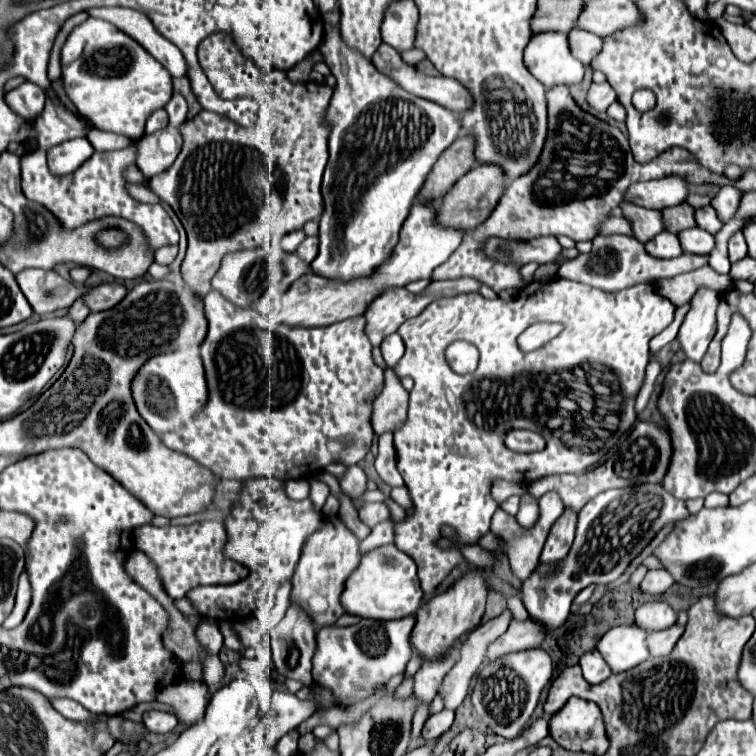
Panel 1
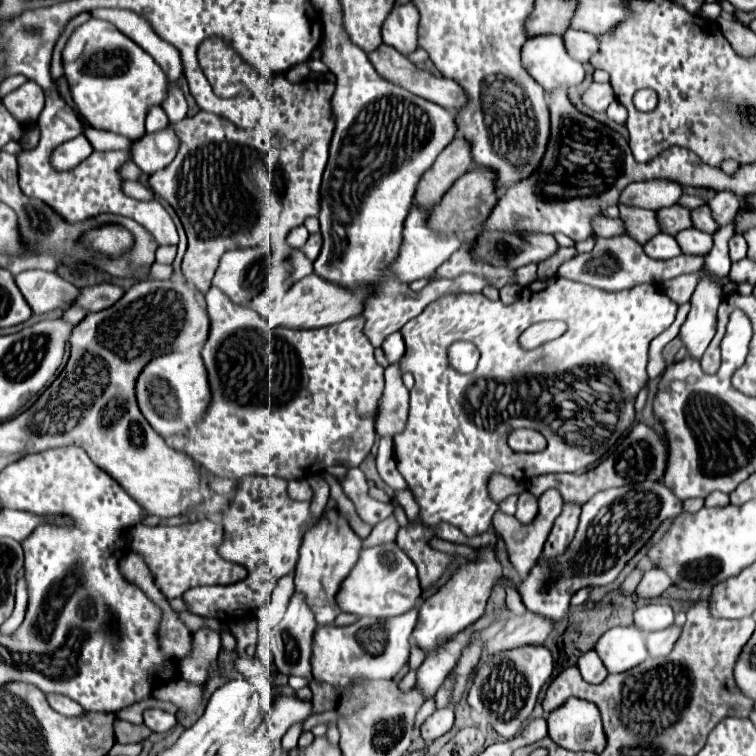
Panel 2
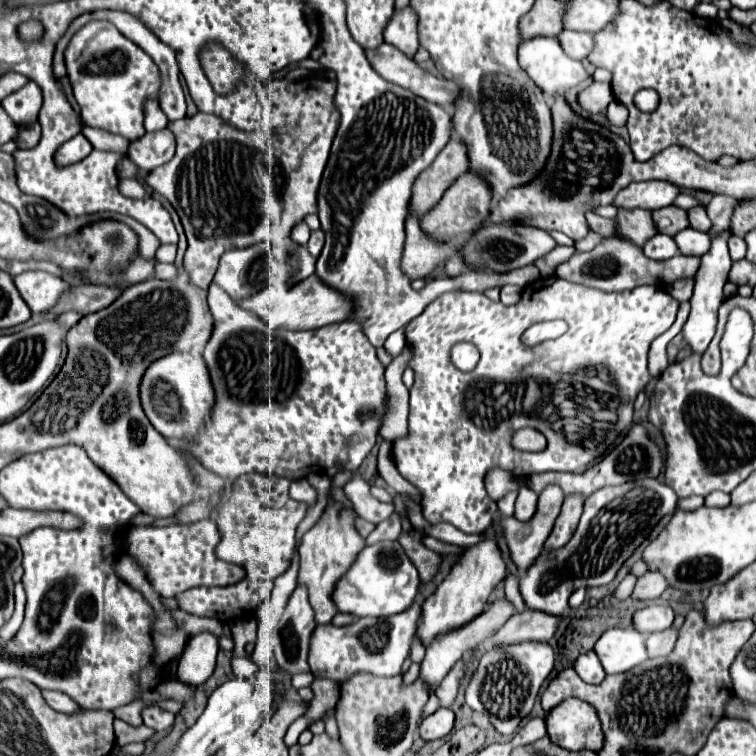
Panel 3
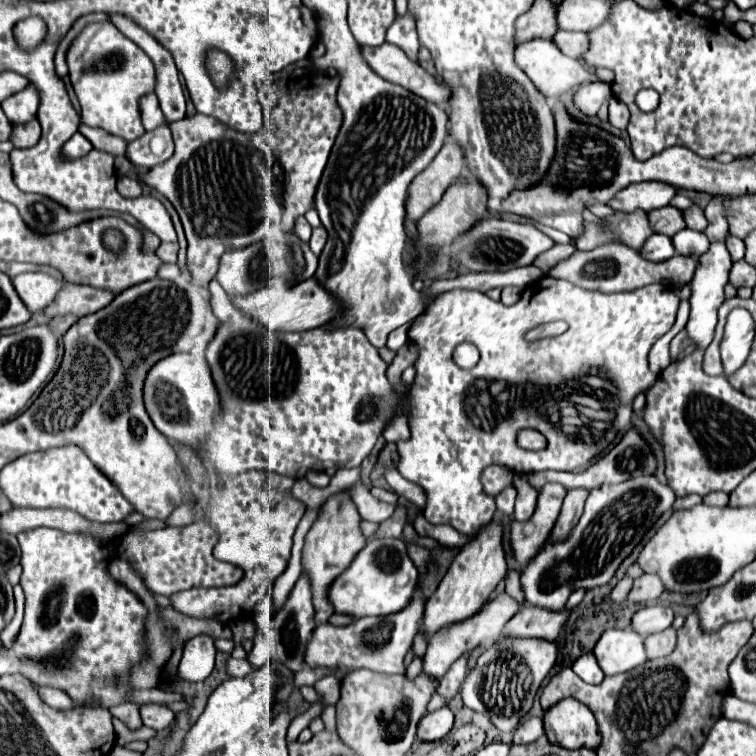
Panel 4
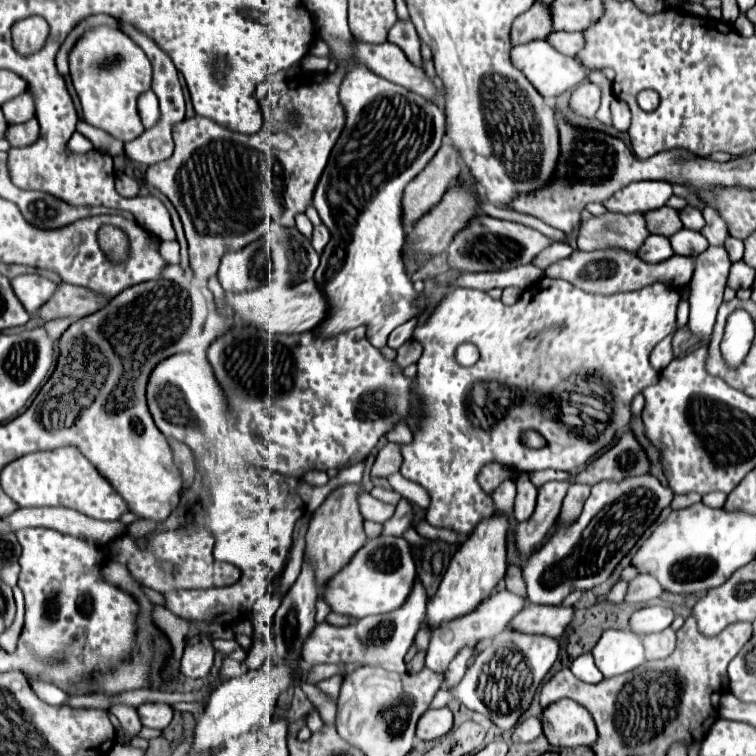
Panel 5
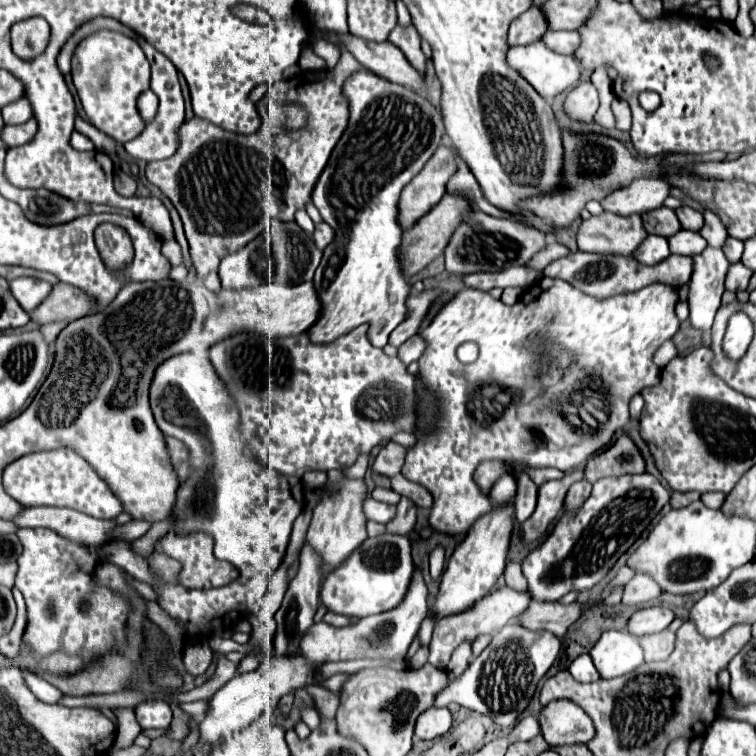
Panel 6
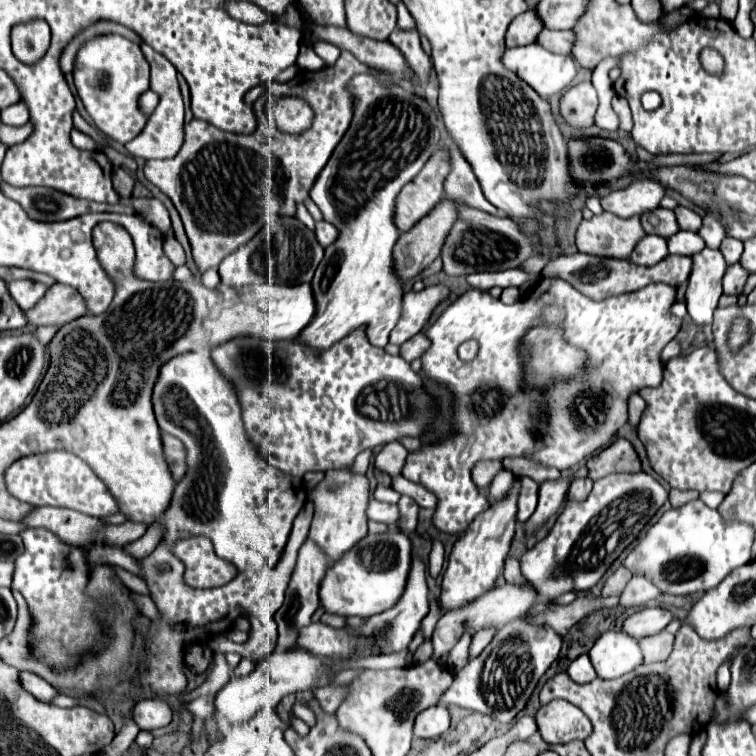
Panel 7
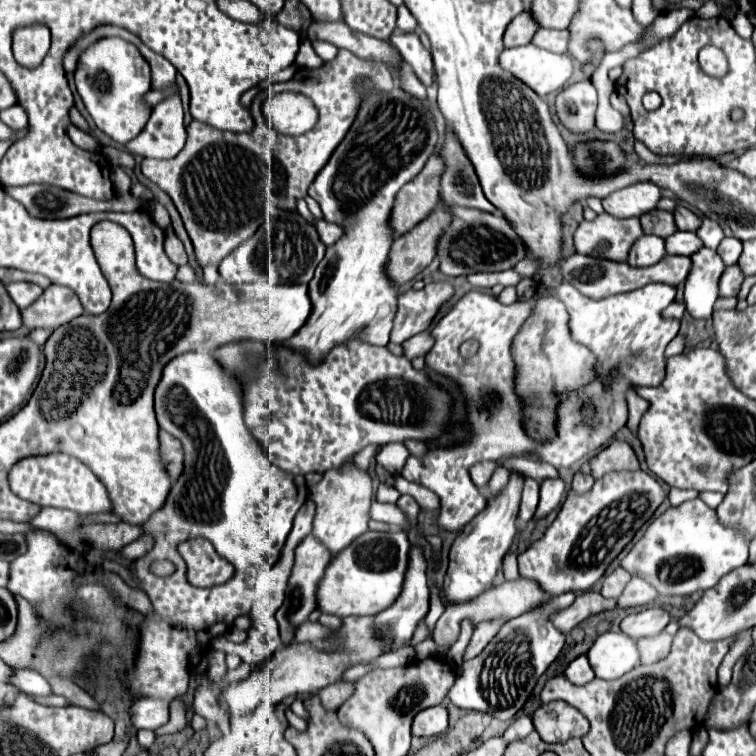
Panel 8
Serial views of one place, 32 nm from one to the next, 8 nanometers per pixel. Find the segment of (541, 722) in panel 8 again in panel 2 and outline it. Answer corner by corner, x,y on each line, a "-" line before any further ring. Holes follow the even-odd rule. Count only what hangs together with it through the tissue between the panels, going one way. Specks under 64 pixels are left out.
568,698
560,710
548,716
548,732
558,746
572,752
584,750
602,754
606,748
600,710
596,704
580,698

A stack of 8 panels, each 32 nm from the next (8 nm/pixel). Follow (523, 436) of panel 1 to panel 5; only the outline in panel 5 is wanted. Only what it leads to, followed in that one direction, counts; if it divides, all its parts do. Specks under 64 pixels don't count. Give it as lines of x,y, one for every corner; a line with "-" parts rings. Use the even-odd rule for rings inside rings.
528,430
528,432
524,432
524,436
522,436
522,444
528,446
528,448
544,448
546,440
544,440
544,436
540,436
538,432

